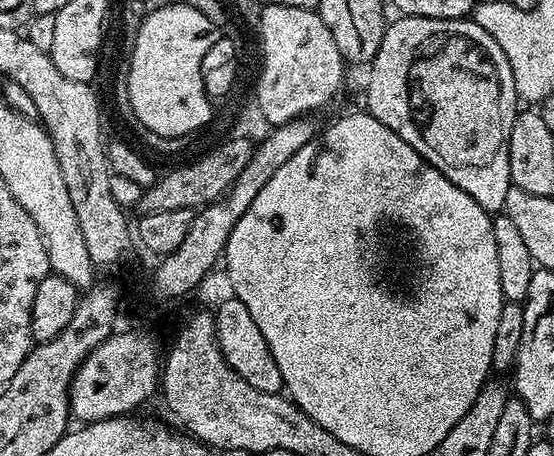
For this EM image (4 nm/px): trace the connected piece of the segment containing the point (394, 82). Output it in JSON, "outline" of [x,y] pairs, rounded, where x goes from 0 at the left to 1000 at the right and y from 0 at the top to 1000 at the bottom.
{"outline":[[[724,35],[717,39],[711,53],[708,46],[697,59],[691,92],[684,92],[684,110],[664,143],[662,156],[666,156],[666,186],[659,193],[659,219],[666,226],[662,230],[666,252],[677,257],[684,268],[691,268],[691,276],[699,276],[713,294],[720,294],[720,303],[727,303],[727,311],[735,311],[735,320],[751,329],[771,357],[785,364],[785,373],[801,382],[814,401],[829,408],[829,417],[836,417],[850,434],[857,434],[857,443],[865,443],[865,452],[877,465],[884,469],[903,467],[915,443],[915,417],[922,410],[919,393],[919,305],[922,303],[922,276],[937,243],[937,213],[930,171],[922,162],[922,136],[915,136],[915,118],[908,118],[908,110],[901,110],[901,92],[894,92],[894,83],[886,83],[886,75],[879,75],[879,66],[872,66],[872,57],[859,53],[852,39],[794,44],[792,39]]]}

